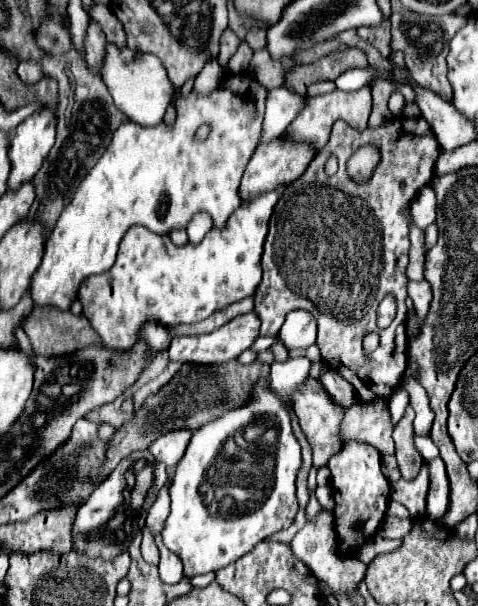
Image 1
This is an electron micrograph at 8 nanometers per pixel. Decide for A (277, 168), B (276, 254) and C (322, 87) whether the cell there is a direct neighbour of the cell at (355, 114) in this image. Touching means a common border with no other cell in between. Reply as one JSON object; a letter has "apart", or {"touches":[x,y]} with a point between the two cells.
{"A":{"touches":[299,143]},"B":{"touches":[334,123]},"C":{"touches":[321,93]}}

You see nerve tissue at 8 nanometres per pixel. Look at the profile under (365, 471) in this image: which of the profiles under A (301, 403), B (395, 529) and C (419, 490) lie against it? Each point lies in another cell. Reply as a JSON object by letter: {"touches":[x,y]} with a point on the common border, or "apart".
{"A":{"touches":[333,455]},"B":{"touches":[380,523]},"C":{"touches":[390,490]}}

